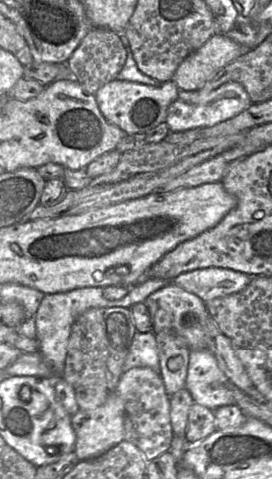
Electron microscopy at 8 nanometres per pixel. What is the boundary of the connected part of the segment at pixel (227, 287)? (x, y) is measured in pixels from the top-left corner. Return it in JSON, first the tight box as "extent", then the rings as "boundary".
{"extent":[171,267,253,303],"boundary":[[[209,267],[185,272],[171,282],[209,303],[216,298],[242,291],[253,279],[253,276],[242,272]]]}

